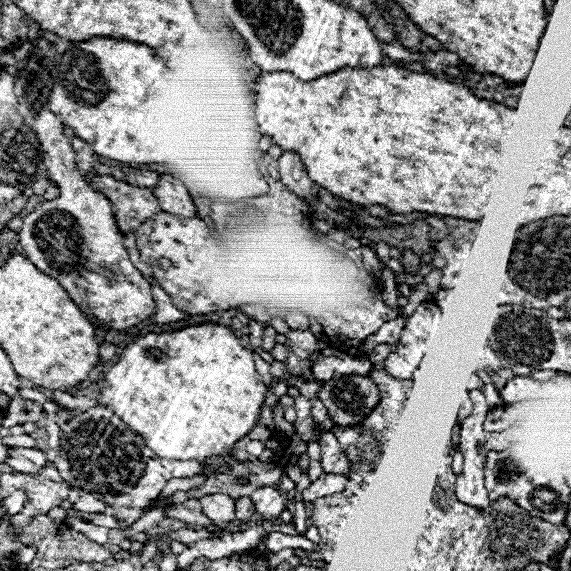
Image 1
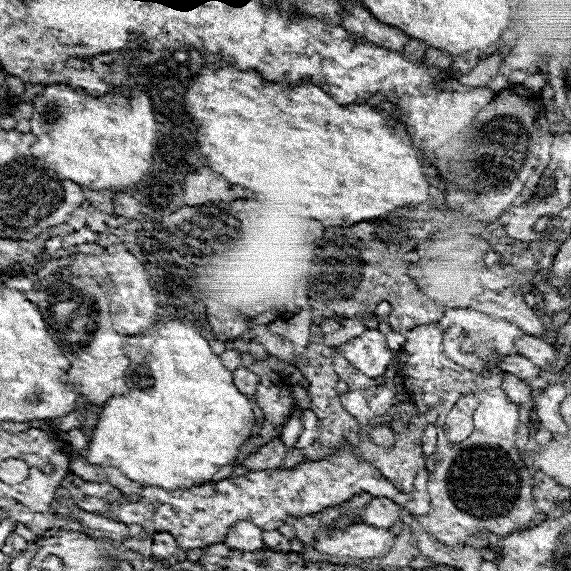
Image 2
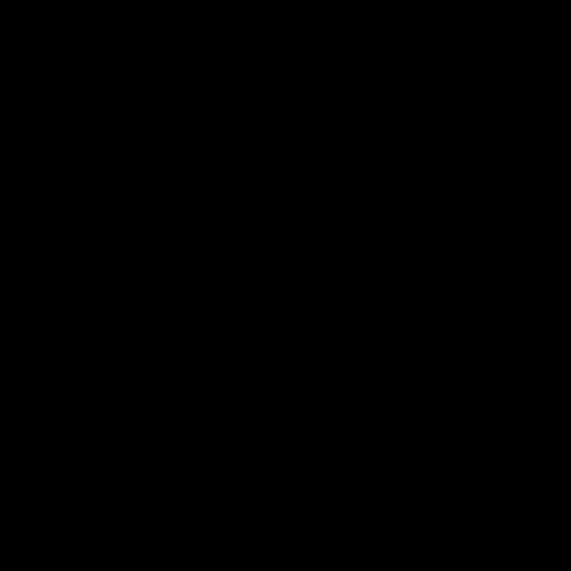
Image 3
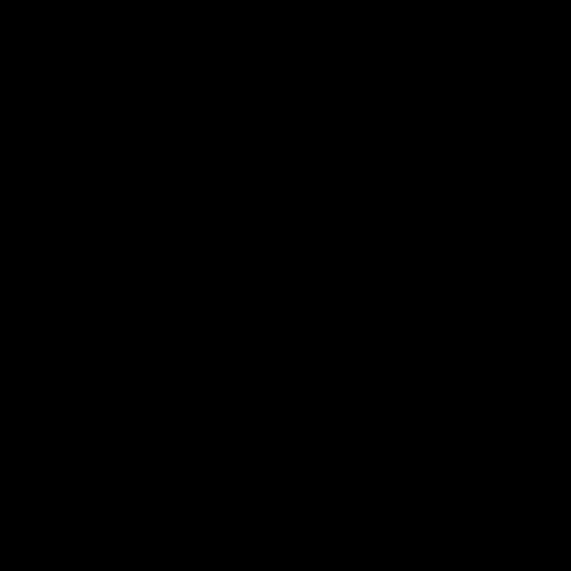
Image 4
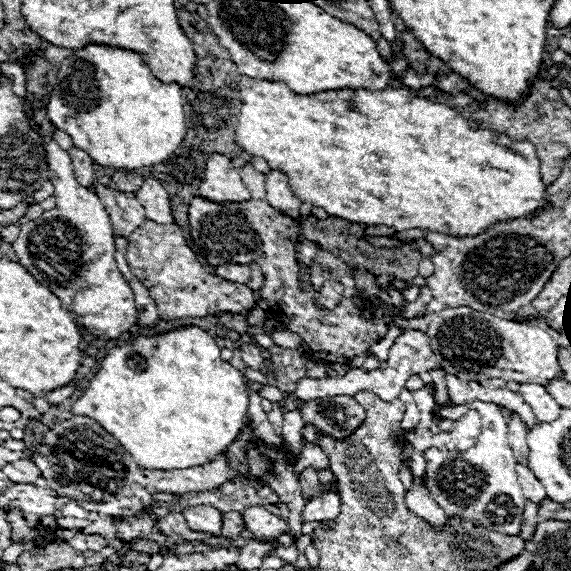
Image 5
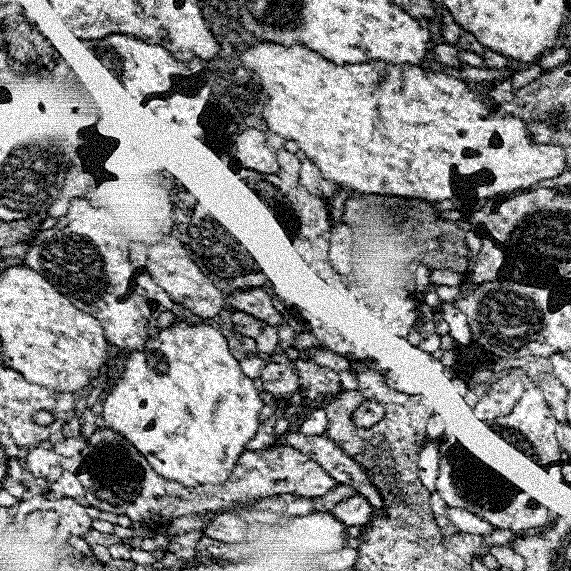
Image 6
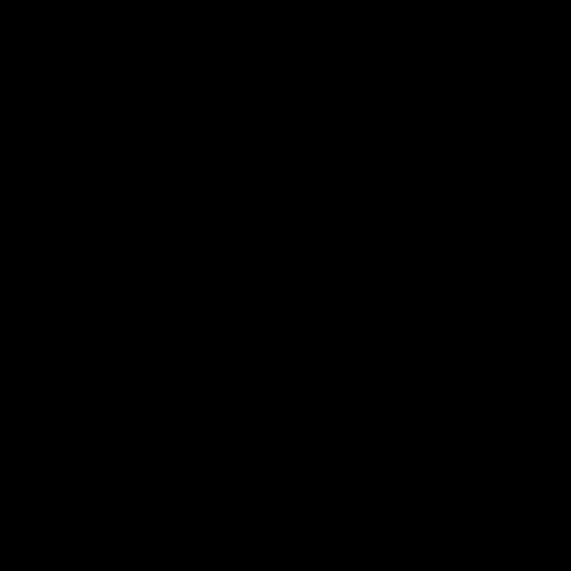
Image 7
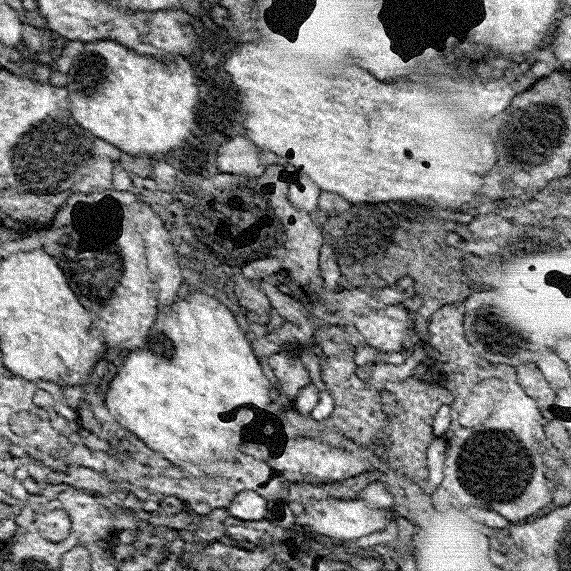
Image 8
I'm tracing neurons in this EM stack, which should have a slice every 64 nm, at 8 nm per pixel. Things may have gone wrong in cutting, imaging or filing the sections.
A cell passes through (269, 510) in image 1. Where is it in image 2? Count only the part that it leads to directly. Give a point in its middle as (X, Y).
(364, 541)

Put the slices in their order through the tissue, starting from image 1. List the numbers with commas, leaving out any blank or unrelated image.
1, 5, 6, 8, 2

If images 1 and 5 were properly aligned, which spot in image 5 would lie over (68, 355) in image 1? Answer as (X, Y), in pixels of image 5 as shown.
(54, 362)

